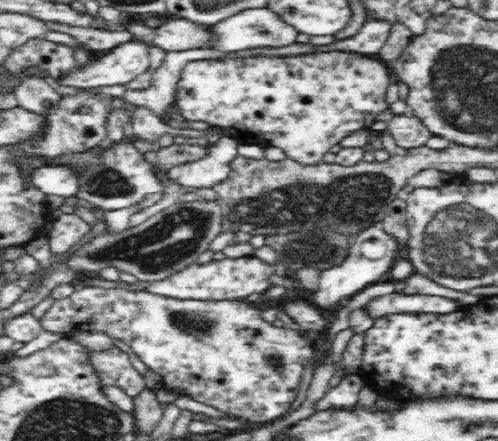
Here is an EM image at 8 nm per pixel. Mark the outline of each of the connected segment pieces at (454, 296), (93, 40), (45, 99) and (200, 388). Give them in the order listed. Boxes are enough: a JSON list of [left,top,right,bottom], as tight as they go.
[[402,272,479,305],[46,22,136,51],[13,76,60,116],[40,286,316,425]]

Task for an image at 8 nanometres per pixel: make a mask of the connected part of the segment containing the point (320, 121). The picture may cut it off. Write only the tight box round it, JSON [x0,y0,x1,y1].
[175,52,394,163]

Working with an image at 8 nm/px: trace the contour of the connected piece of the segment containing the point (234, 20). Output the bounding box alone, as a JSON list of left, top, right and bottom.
[207,7,300,52]

